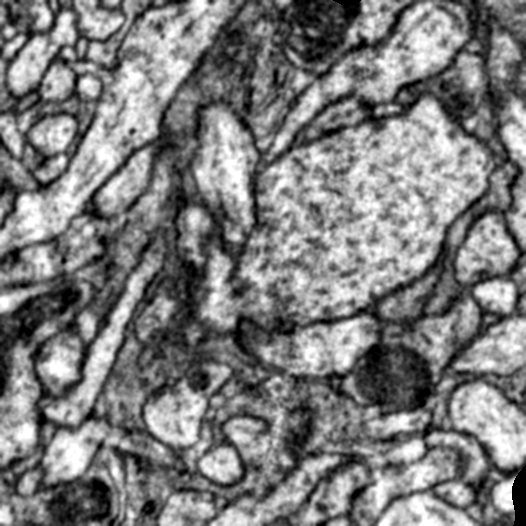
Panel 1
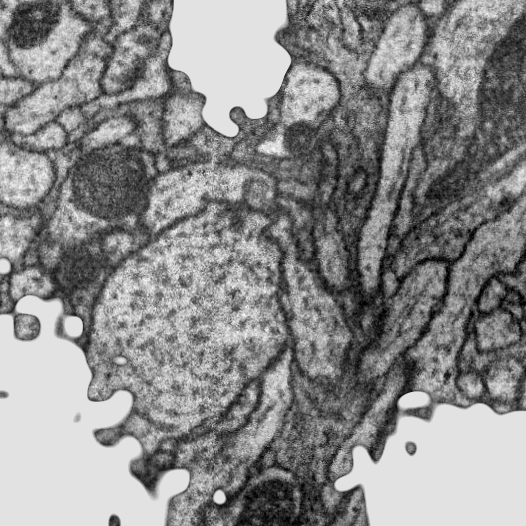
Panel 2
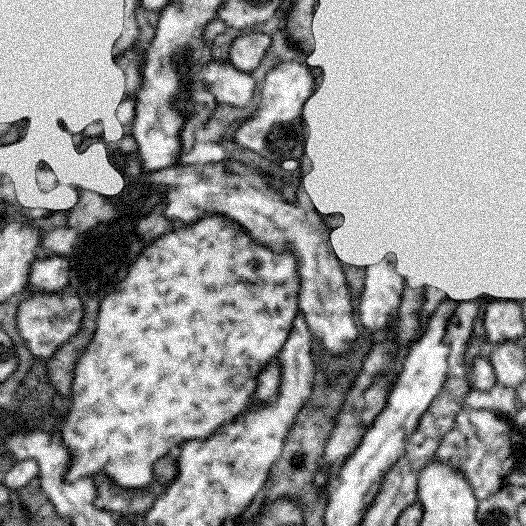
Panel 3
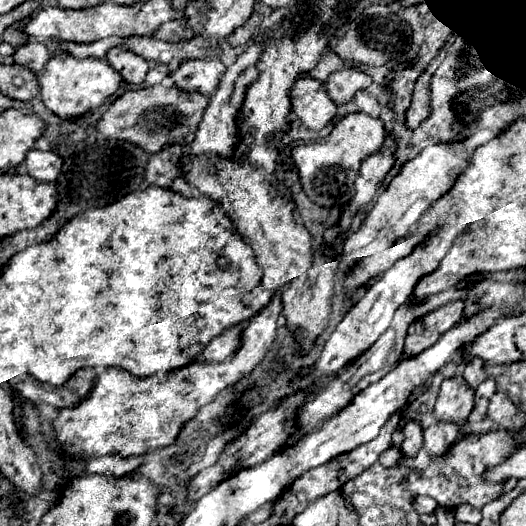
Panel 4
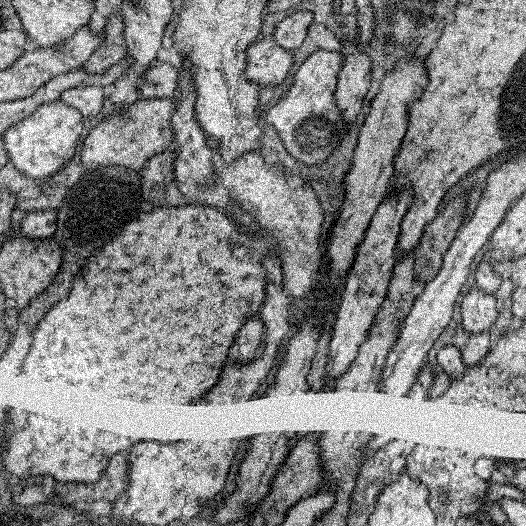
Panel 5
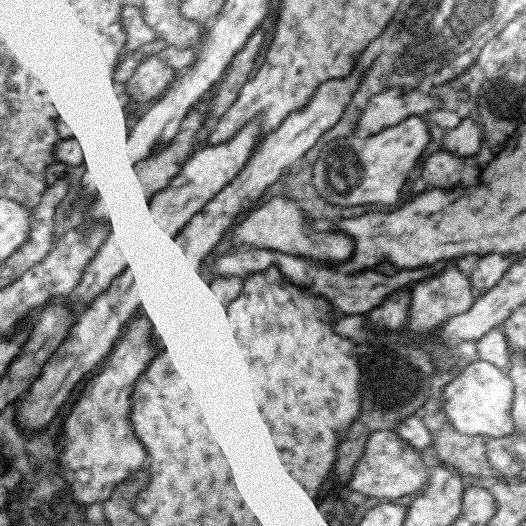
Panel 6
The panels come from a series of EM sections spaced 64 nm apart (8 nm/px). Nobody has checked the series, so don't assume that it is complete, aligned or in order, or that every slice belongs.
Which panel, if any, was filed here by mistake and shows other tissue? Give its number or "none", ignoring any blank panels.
none

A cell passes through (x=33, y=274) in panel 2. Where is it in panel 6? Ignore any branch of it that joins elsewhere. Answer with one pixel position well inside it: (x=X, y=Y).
(x=415, y=433)

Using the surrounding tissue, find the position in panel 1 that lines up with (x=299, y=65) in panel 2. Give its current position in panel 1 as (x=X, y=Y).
(x=179, y=446)

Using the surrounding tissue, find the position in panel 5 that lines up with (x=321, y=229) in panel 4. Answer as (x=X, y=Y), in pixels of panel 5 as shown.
(x=321, y=180)

